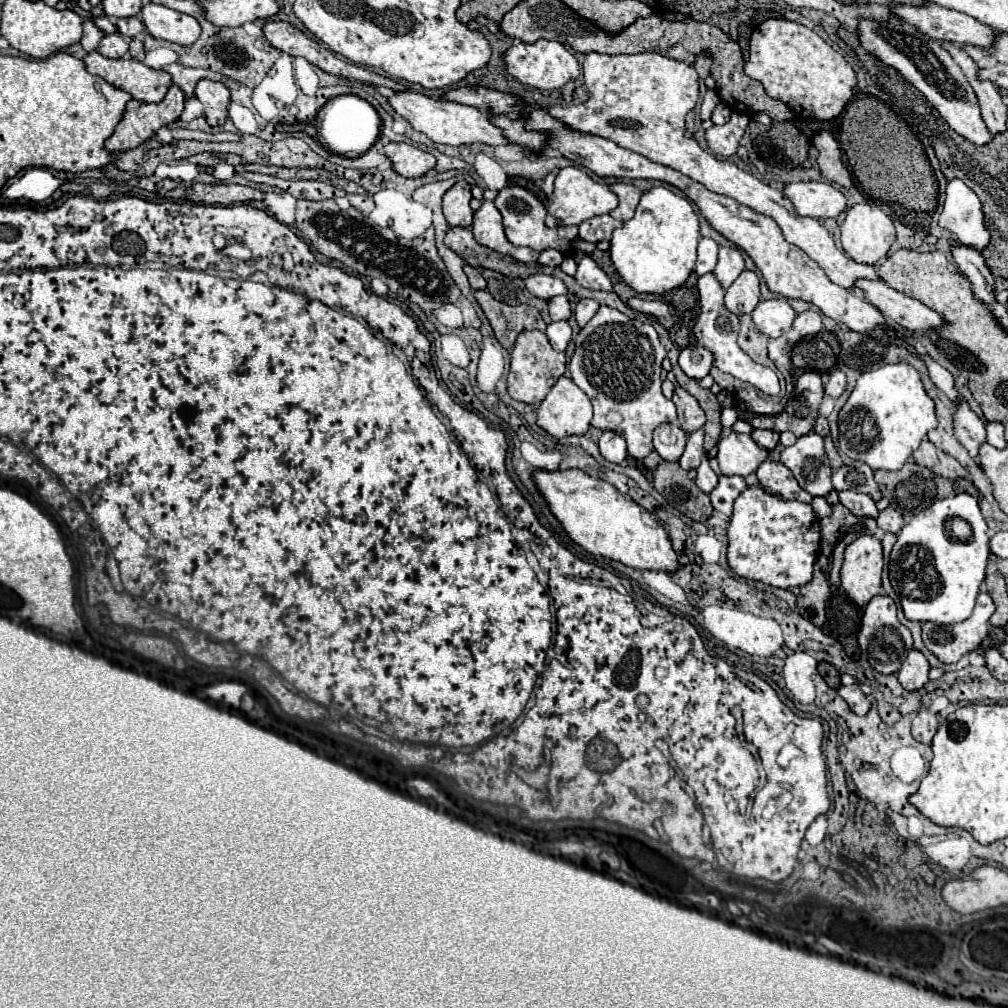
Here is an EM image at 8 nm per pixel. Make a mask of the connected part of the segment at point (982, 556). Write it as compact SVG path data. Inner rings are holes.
M958 493L934 501L924 511L916 513L900 531L890 555L890 583L900 597L906 619L932 621L952 625L966 621L972 615L978 589L984 581L990 555L988 525L980 513L978 499L968 493ZM954 517L970 523L972 539L960 541L950 537L948 525Z

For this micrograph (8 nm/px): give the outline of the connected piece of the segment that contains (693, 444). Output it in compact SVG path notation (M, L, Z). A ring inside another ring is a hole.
M704 429L694 431L692 435L688 435L686 449L684 449L682 457L680 457L680 467L682 467L682 469L688 471L688 469L696 469L696 467L700 465L700 459L702 459L702 455L704 455L702 443L704 443Z

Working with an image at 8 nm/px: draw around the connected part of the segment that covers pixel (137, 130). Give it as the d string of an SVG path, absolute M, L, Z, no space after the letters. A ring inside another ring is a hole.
M172 85L160 103L144 103L132 99L126 105L122 121L106 139L106 149L122 153L138 147L140 143L150 139L160 127L174 123L184 111L184 101L186 97L178 85Z

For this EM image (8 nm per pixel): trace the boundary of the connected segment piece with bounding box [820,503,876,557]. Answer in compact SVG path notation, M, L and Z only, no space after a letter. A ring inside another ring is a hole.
M842 503L834 505L834 513L832 513L830 517L820 519L820 527L822 527L822 555L830 557L834 545L840 543L842 537L844 537L854 525L860 525L860 527L868 529L870 535L876 531L876 521L874 521L874 519L856 517L856 515L852 515Z

